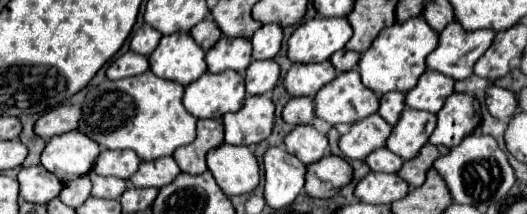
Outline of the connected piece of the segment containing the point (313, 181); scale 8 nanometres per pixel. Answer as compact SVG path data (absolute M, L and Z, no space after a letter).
M324 156L308 166L306 192L312 198L332 198L352 180L352 166L340 156Z

